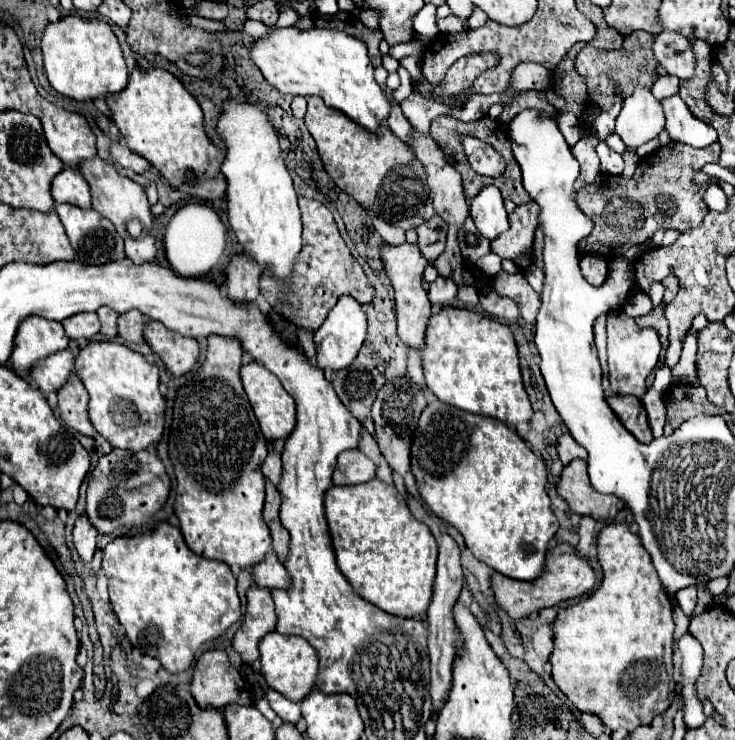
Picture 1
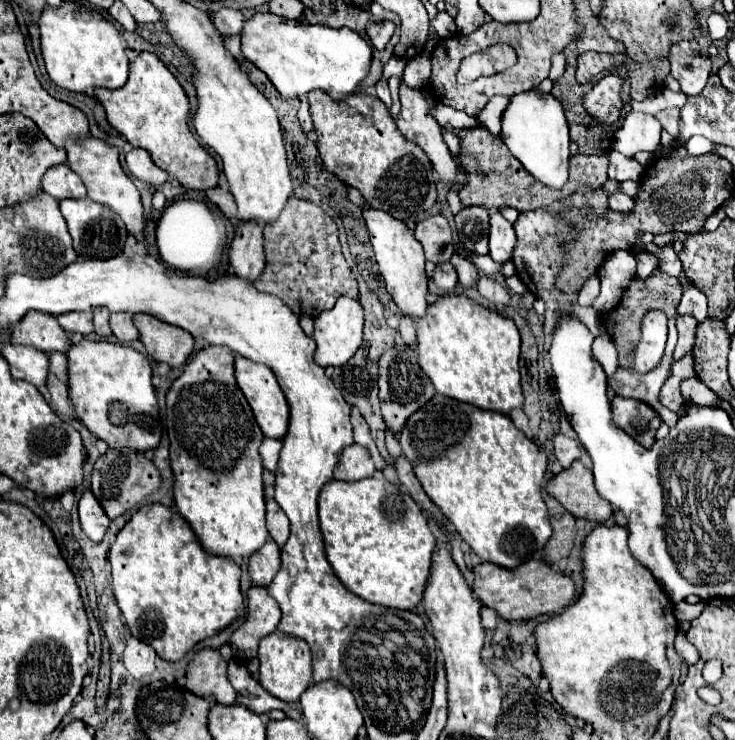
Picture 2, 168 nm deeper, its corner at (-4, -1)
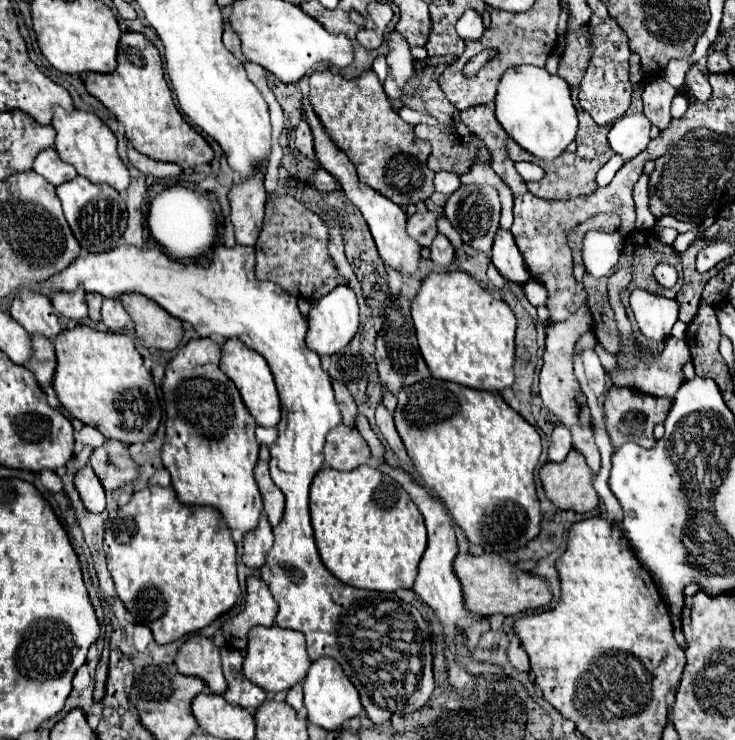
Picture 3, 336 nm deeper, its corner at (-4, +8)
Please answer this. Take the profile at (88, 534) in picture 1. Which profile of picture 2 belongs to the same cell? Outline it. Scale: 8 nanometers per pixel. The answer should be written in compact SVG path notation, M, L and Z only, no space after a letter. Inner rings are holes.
M86 489L78 501L78 513L80 513L80 523L82 523L82 531L92 539L92 541L102 541L102 537L108 531L110 519L104 513L104 509L100 507L100 503L96 501L96 497L92 495L90 489Z

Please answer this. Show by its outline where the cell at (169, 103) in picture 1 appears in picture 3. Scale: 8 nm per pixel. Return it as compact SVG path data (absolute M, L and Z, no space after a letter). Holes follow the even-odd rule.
M124 32L118 46L118 68L114 74L86 74L88 92L98 98L126 128L130 144L152 160L174 162L182 170L198 168L212 162L212 148L208 142L182 118L172 90L166 84L160 52L138 32Z

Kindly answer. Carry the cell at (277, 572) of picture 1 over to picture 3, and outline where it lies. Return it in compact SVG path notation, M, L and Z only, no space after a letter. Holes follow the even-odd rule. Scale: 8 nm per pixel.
M262 514L258 528L252 534L244 536L244 556L242 562L248 568L262 568L266 564L266 556L268 550L274 544L274 534L272 534L272 526L266 518L266 514Z

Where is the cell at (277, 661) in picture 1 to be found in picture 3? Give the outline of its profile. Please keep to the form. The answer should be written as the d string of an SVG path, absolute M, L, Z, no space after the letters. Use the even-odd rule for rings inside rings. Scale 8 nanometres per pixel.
M256 626L248 634L248 648L244 658L244 676L248 676L254 684L264 688L266 692L282 692L290 690L294 684L302 682L310 668L310 660L306 654L306 638L296 630L286 630L280 626Z

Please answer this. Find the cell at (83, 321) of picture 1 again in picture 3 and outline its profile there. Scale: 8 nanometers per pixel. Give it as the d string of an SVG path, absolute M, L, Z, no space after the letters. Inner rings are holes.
M84 290L76 292L56 292L52 294L52 304L60 316L74 318L74 320L84 320L88 318L88 306L84 300Z

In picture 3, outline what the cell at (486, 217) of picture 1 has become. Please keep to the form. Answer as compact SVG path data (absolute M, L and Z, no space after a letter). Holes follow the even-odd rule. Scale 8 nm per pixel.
M500 228L496 232L494 238L494 246L492 246L492 264L498 268L498 272L518 284L524 284L526 280L530 280L528 268L524 264L524 258L514 242L514 236L510 230Z

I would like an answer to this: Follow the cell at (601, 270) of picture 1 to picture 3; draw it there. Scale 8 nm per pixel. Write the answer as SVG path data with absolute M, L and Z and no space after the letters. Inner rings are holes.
M584 302L568 320L556 322L554 326L548 326L546 330L546 350L544 350L544 364L540 370L540 398L544 406L558 416L558 420L572 432L572 446L580 454L584 454L588 466L592 472L598 472L600 468L600 452L594 444L594 432L590 426L590 410L586 404L586 396L580 390L580 384L572 370L572 350L574 342L584 334L592 330L592 314L588 310L588 302Z

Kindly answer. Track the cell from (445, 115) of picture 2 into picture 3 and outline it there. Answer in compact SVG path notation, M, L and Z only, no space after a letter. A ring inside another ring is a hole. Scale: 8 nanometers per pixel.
M407 107L401 108L398 111L399 116L406 122L416 125L419 123L427 124L427 125L437 125L438 121L433 118L432 120L421 120L421 116L418 112L411 110Z

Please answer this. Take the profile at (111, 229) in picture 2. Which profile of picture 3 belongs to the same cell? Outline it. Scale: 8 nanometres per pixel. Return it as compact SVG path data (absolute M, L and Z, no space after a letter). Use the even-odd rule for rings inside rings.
M76 176L70 182L64 182L56 188L58 198L64 208L64 216L72 228L74 238L88 252L106 252L118 244L120 236L126 230L126 204L122 196L106 184L92 184L84 176Z

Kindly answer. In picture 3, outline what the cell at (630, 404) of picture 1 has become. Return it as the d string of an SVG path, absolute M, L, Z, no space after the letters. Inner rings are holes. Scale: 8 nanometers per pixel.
M612 386L604 400L604 416L606 416L606 426L608 426L612 446L620 448L624 442L636 442L642 444L644 448L652 448L656 442L652 430L658 422L666 420L670 406L672 406L670 398L654 398L630 388Z

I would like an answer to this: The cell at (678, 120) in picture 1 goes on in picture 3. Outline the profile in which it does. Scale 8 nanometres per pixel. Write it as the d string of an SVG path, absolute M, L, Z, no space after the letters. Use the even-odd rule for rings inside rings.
M660 76L646 82L646 88L642 92L644 100L644 114L650 118L650 122L664 130L672 122L670 114L670 102L676 94L676 88L672 88L668 82L664 82Z

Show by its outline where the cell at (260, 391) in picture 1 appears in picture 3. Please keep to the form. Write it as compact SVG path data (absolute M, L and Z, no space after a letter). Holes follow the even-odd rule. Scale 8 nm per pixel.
M230 338L222 346L220 368L240 390L242 400L244 400L246 408L250 410L250 414L254 416L254 420L258 422L258 426L278 426L278 422L280 422L280 398L278 398L278 390L274 384L274 376L266 364L266 360L258 352L244 346L238 338Z

